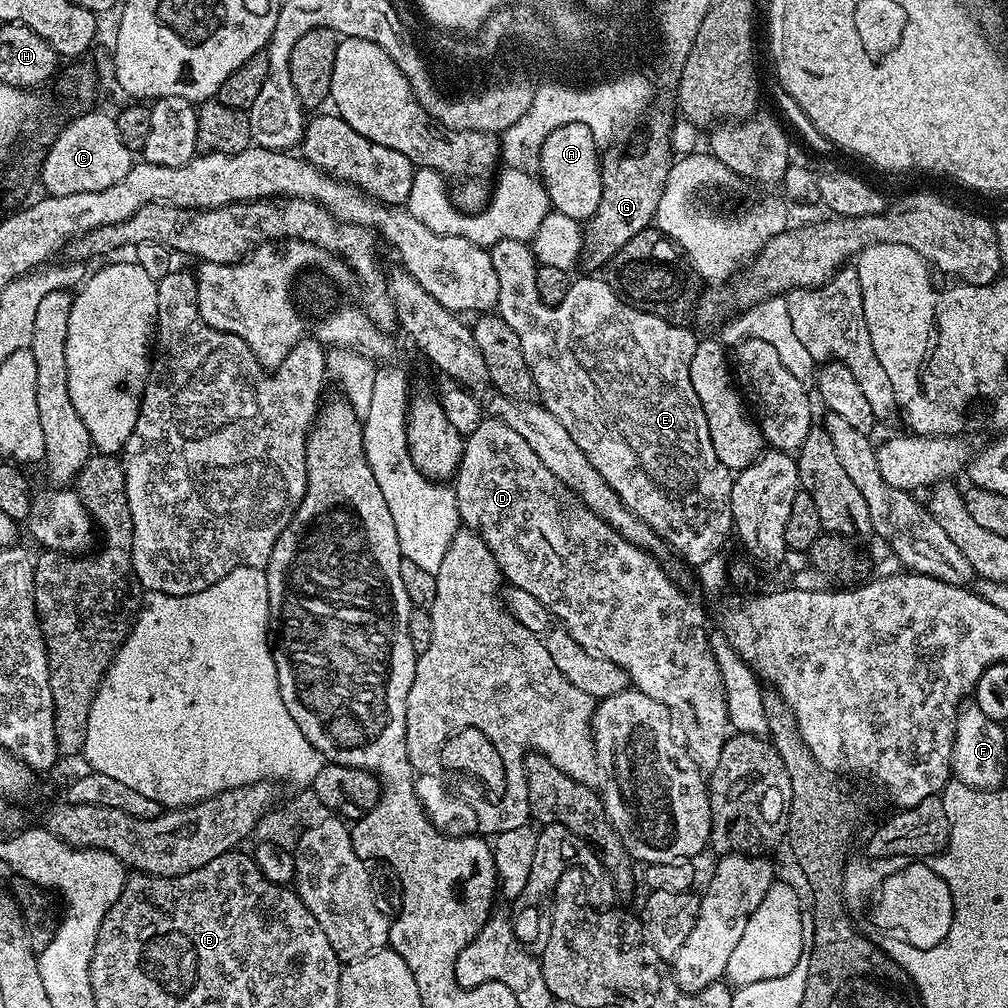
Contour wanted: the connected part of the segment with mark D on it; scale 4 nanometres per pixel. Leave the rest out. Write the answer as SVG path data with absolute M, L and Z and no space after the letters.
M491 418L481 419L479 426L472 432L467 433L464 442L464 453L460 459L460 468L456 471L454 477L454 487L461 521L469 529L478 529L480 537L484 540L484 545L491 550L492 557L496 559L496 565L500 567L501 577L511 587L526 590L526 594L534 594L534 598L538 600L540 605L548 612L551 612L563 624L578 646L582 646L588 652L593 652L596 656L606 658L618 665L628 675L631 687L635 691L646 694L658 702L662 702L662 706L666 706L678 721L679 727L688 728L684 732L685 737L683 736L683 739L686 741L687 751L701 769L710 770L714 766L718 766L718 758L722 754L722 746L727 742L730 735L730 725L722 674L719 672L718 662L715 661L714 651L709 644L710 632L704 629L703 610L668 577L667 570L659 564L657 557L646 550L646 590L644 590L644 586L640 590L640 584L636 584L636 572L640 572L640 570L636 570L636 564L632 564L632 568L626 570L628 580L620 582L612 574L614 570L608 568L608 564L606 564L606 556L610 552L608 546L612 542L612 538L608 538L610 529L612 529L611 526L602 517L593 514L575 492L571 492L569 488L564 487L562 481L554 478L554 474L550 474L550 470L546 470L546 466L542 466L542 462L536 459L534 450L530 450L526 438L522 438L522 434L518 434L515 430L510 430L510 426L506 426L501 420L493 420Z

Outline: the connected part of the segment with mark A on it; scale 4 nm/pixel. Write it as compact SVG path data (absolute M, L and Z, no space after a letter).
M567 123L547 136L540 151L538 174L555 211L581 222L593 216L601 202L602 158L598 151L600 146L585 123Z

